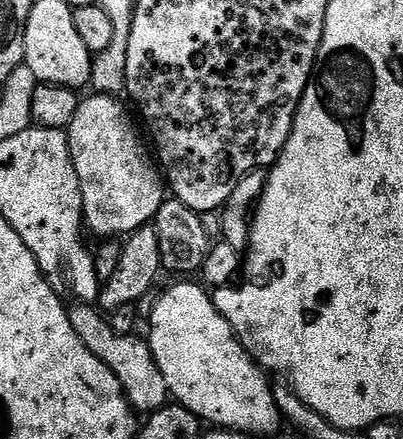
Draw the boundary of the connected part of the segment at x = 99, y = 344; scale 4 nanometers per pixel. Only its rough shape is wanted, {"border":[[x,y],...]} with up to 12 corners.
{"border":[[74,301],[68,318],[87,350],[152,414],[169,387],[138,335],[116,335],[102,311]]}

